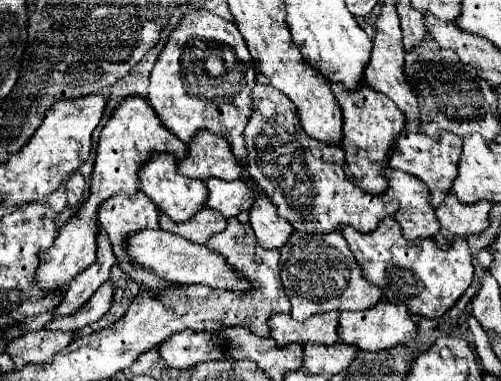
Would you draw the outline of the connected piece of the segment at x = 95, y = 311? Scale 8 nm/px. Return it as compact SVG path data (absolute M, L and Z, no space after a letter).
M105 281L95 295L79 309L79 313L63 317L63 319L53 319L47 323L47 329L63 329L63 331L75 331L81 329L85 325L93 325L95 321L99 321L101 317L105 317L105 313L109 311L111 303L113 303L113 283Z

